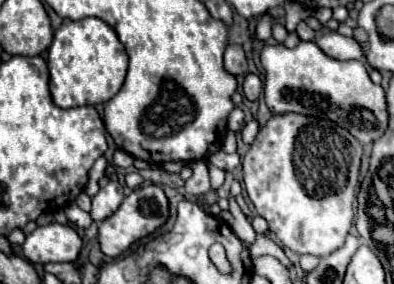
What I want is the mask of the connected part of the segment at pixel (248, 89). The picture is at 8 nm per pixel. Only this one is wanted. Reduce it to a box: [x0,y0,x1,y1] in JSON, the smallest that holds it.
[243,74,263,100]

